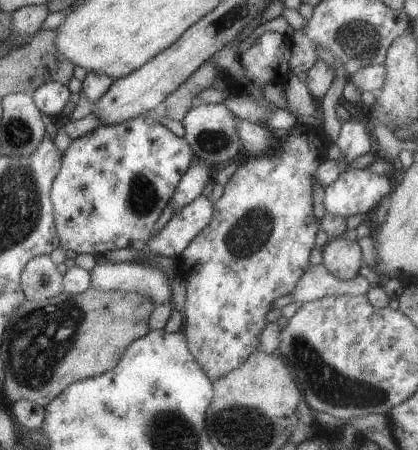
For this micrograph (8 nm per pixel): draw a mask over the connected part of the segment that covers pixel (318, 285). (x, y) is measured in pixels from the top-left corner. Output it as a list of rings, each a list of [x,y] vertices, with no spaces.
[[[309,264],[290,294],[292,302],[300,300],[305,303],[334,295],[364,295],[371,285],[361,275],[357,274],[347,281],[338,280],[324,265]]]

